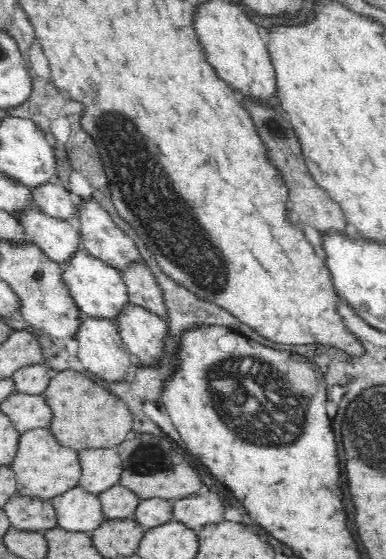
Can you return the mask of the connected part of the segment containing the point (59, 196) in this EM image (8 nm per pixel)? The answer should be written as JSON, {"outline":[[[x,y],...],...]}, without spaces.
{"outline":[[[47,181],[45,184],[31,188],[30,191],[35,207],[53,218],[76,223],[77,200],[58,181]]]}

